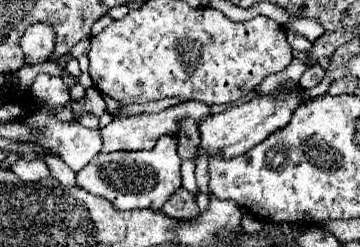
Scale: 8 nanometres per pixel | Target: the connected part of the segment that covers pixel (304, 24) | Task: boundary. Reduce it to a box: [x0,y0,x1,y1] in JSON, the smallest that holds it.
[286,18,326,42]

